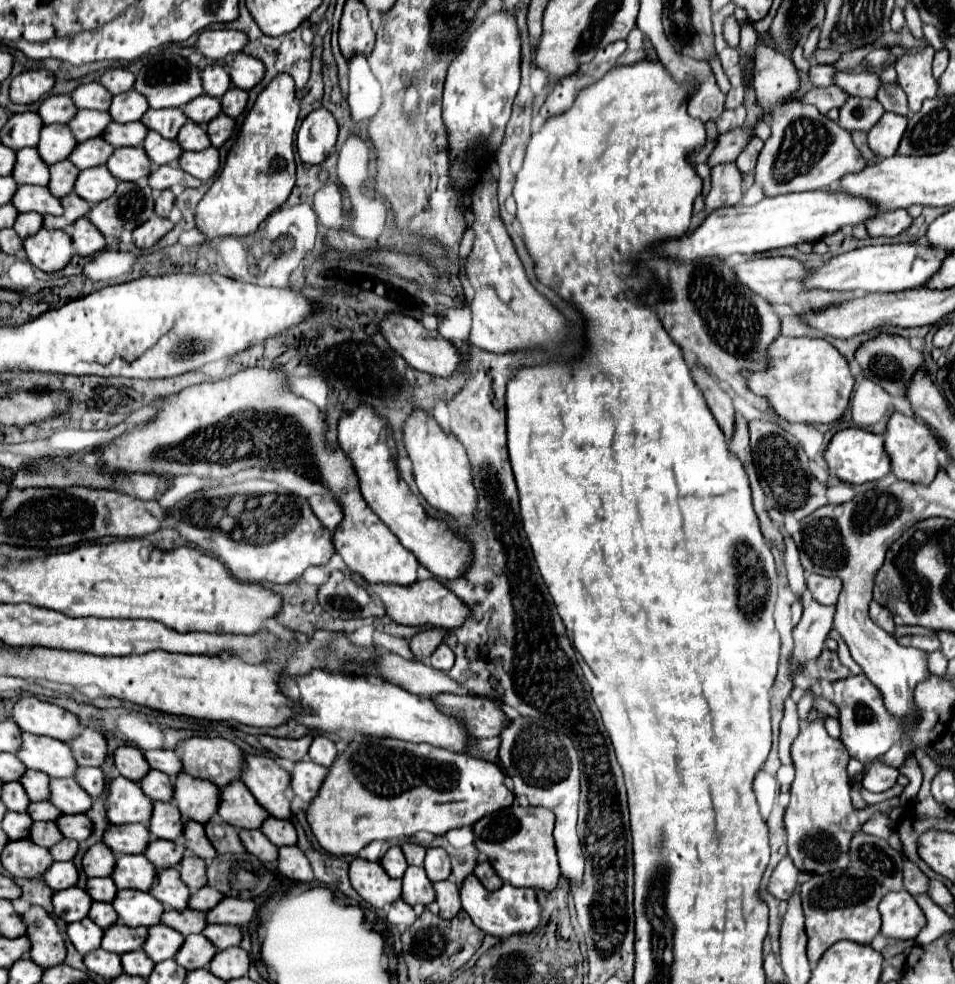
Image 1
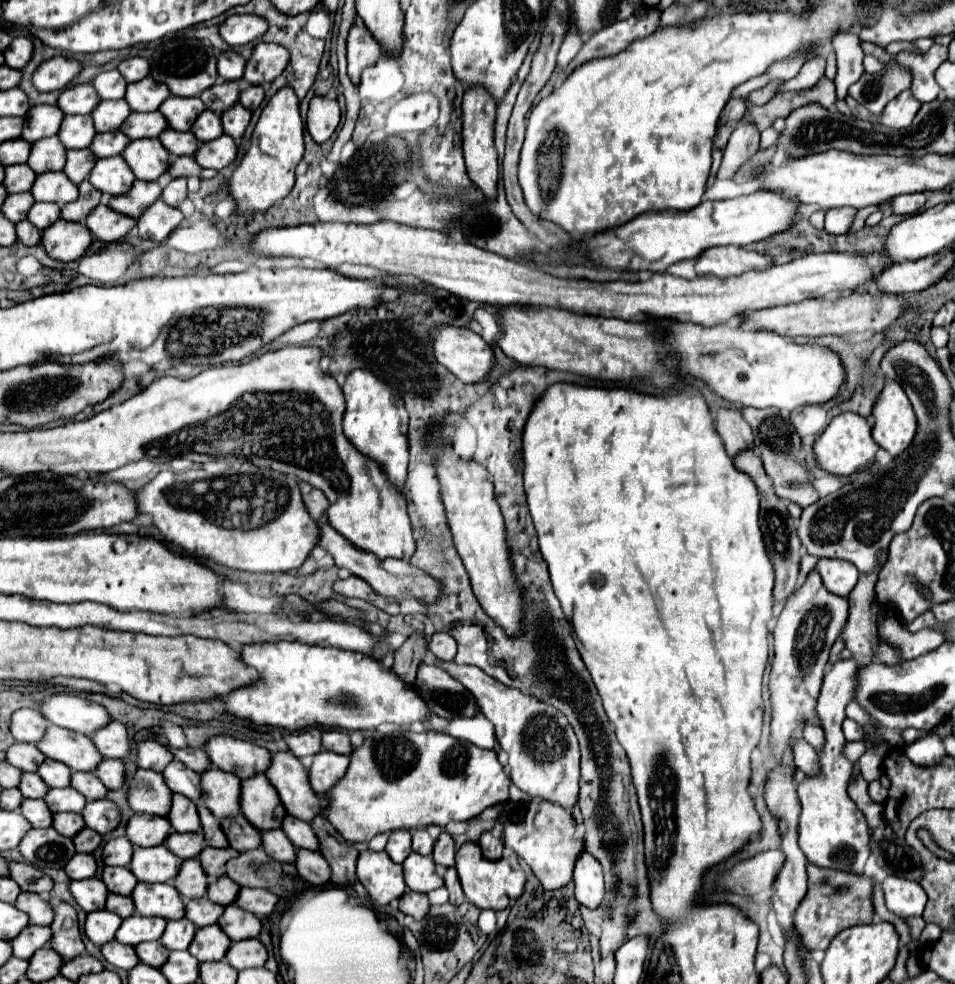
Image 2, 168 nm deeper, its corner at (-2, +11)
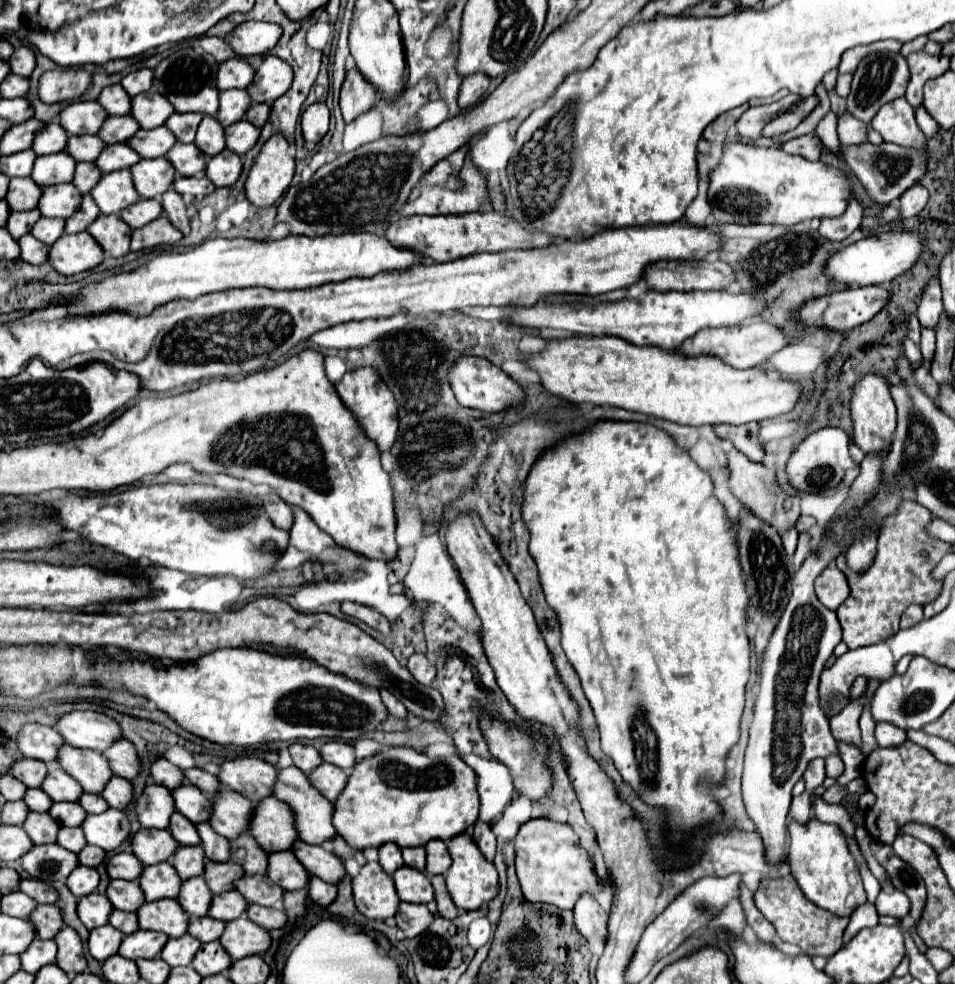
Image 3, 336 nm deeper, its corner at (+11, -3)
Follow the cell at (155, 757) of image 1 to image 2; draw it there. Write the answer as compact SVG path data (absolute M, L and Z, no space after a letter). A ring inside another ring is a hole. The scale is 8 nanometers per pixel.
M168 746L168 748L172 750L172 756L176 760L186 764L194 772L204 772L210 766L210 760L208 760L206 752L202 752L200 748L190 748L190 746L188 748L172 748L172 746Z

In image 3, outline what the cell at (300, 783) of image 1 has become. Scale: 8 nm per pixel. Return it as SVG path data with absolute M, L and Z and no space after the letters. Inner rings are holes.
M321 764L321 766L317 766L311 774L309 774L309 780L311 780L311 784L327 798L327 800L331 800L331 802L335 802L337 800L337 796L341 794L341 790L345 788L345 784L347 784L347 774L341 770L341 768L337 768L337 766L333 766L333 764Z

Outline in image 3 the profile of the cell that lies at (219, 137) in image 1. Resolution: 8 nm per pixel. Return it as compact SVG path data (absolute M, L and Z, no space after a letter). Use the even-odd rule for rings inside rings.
M241 120L241 122L225 128L227 148L231 152L237 152L239 156L249 152L257 144L259 136L261 136L261 130L257 126L253 126L249 120Z

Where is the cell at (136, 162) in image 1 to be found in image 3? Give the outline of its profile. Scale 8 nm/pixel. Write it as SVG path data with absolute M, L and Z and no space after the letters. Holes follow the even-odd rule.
M157 158L137 162L135 166L131 166L131 174L141 198L157 198L173 186L177 172L167 158Z

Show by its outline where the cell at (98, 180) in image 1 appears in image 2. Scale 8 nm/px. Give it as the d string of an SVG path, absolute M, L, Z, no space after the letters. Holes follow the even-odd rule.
M112 156L106 160L96 160L88 182L98 188L104 194L124 194L128 192L128 188L132 186L132 182L136 180L134 172L130 170L130 166L122 160L122 156Z

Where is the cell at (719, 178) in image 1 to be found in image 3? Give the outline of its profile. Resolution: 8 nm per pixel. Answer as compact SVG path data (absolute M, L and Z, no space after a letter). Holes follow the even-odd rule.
M789 94L773 104L767 104L767 106L751 106L739 120L737 120L737 134L741 138L759 138L761 136L761 130L767 122L771 122L779 112L785 112L789 110L795 102L799 100L797 94Z

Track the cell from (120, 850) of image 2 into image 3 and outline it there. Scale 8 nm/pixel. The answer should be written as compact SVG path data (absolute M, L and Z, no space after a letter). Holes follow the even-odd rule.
M121 852L115 854L109 864L107 864L107 872L111 878L123 878L123 880L137 880L137 874L141 874L143 866L141 860L131 854L131 852Z

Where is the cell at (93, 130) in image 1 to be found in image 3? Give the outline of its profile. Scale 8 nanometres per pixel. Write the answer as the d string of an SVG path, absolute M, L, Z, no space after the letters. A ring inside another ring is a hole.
M109 116L99 130L99 138L105 144L117 144L117 142L127 142L133 138L133 134L139 130L137 120L133 116Z

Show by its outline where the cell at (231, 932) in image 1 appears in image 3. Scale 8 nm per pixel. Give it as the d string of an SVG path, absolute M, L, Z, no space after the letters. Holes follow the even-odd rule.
M241 916L227 922L227 928L219 942L225 946L229 956L237 960L253 954L265 954L271 946L271 934L255 922L249 922L247 916Z

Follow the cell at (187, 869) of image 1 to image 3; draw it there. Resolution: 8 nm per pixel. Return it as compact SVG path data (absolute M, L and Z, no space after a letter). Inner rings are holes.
M207 862L203 876L213 894L223 894L233 890L233 882L243 878L245 872L235 862Z

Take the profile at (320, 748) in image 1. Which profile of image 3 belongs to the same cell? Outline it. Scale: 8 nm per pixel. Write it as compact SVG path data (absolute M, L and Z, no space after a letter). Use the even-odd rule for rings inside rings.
M331 740L321 748L321 756L323 756L323 762L335 764L339 768L353 768L357 764L355 748L351 742L347 744L341 740Z

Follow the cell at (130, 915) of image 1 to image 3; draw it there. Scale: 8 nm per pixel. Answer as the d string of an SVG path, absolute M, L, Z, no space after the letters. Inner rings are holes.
M177 900L145 902L137 910L137 916L141 930L157 930L169 938L181 938L187 934L189 916L181 910L181 904Z

